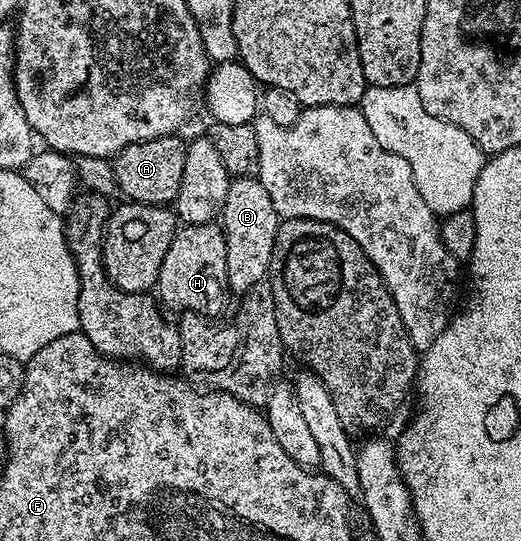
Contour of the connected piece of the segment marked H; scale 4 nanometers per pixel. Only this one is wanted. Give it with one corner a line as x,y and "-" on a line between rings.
217,221
196,224
186,224
174,235
172,244
168,244
168,253
164,256
164,264
160,264
160,276
156,287
156,298
167,311
178,310
177,312
197,312
205,314
207,318
214,320
226,306
226,261
228,260
228,248
226,237
221,225

